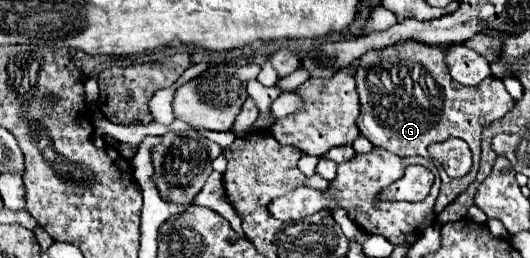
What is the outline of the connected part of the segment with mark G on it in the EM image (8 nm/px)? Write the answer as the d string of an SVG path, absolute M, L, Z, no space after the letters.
M416 42L394 44L392 48L366 52L358 60L356 70L356 86L362 106L358 128L376 148L384 148L396 156L428 158L428 146L434 142L444 142L446 138L462 138L468 142L474 156L472 172L452 180L452 186L446 188L444 169L441 169L442 184L434 206L438 214L476 180L484 126L506 116L514 108L514 98L508 94L500 78L488 76L478 86L456 84L444 64L444 48L446 46L428 48L426 44Z

